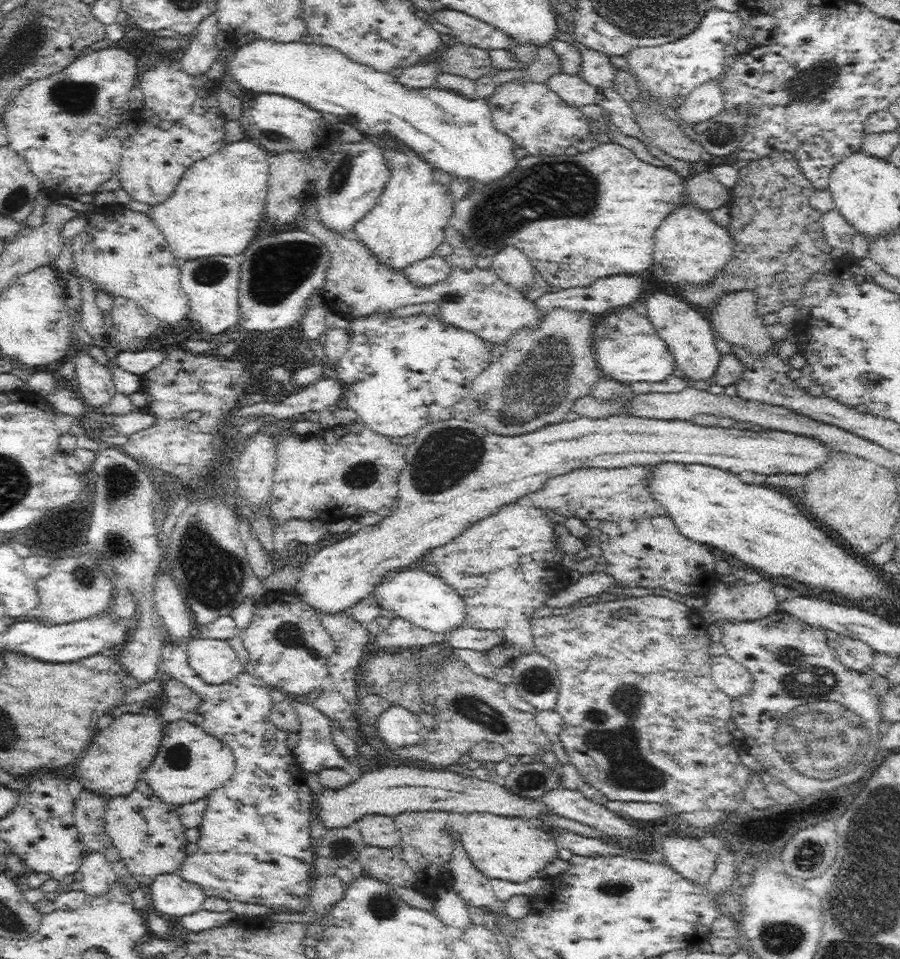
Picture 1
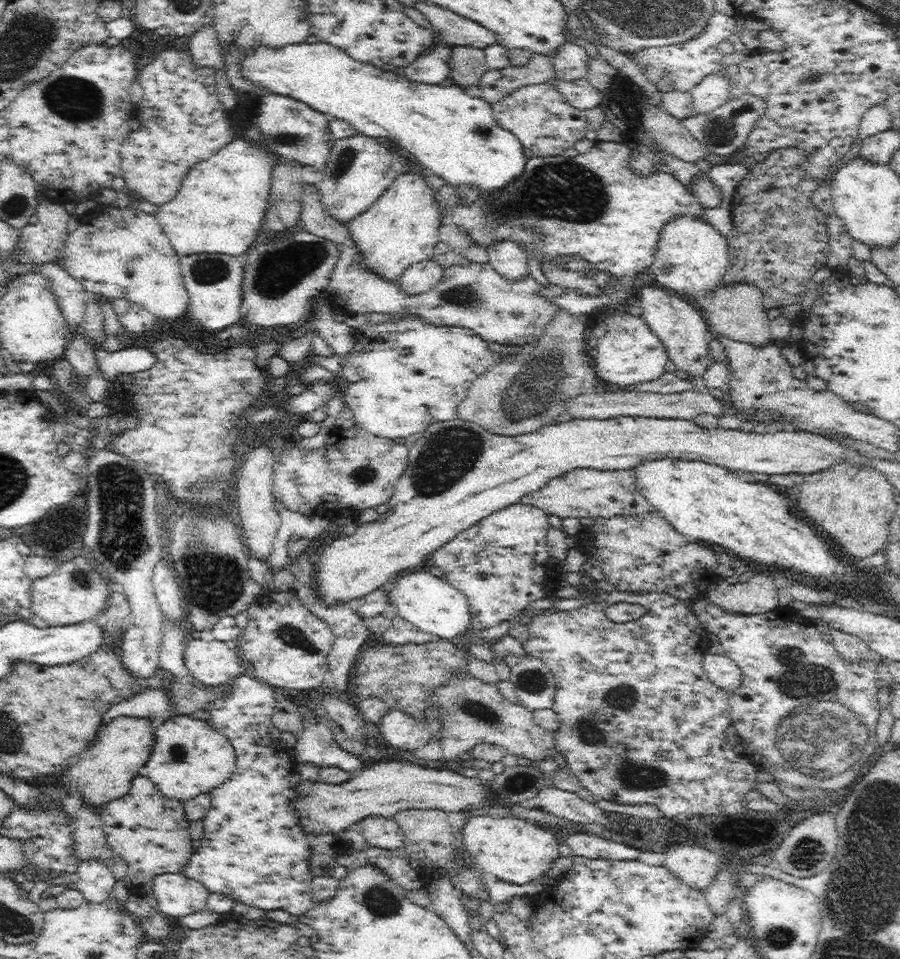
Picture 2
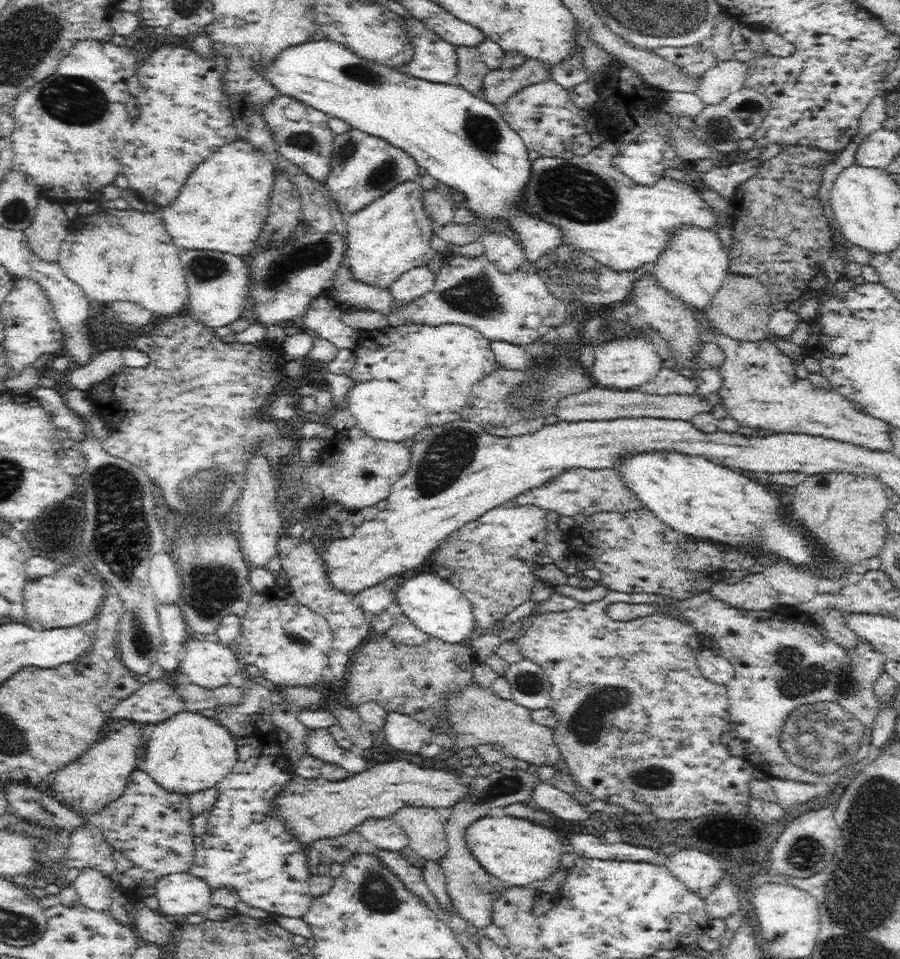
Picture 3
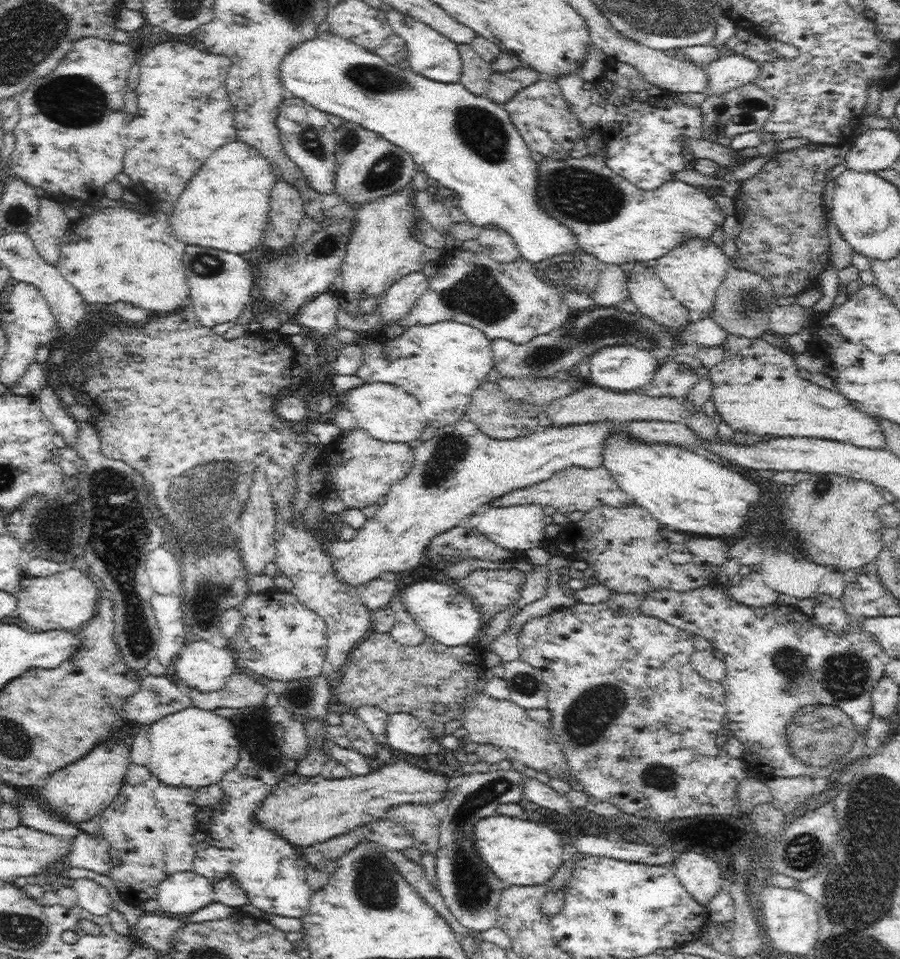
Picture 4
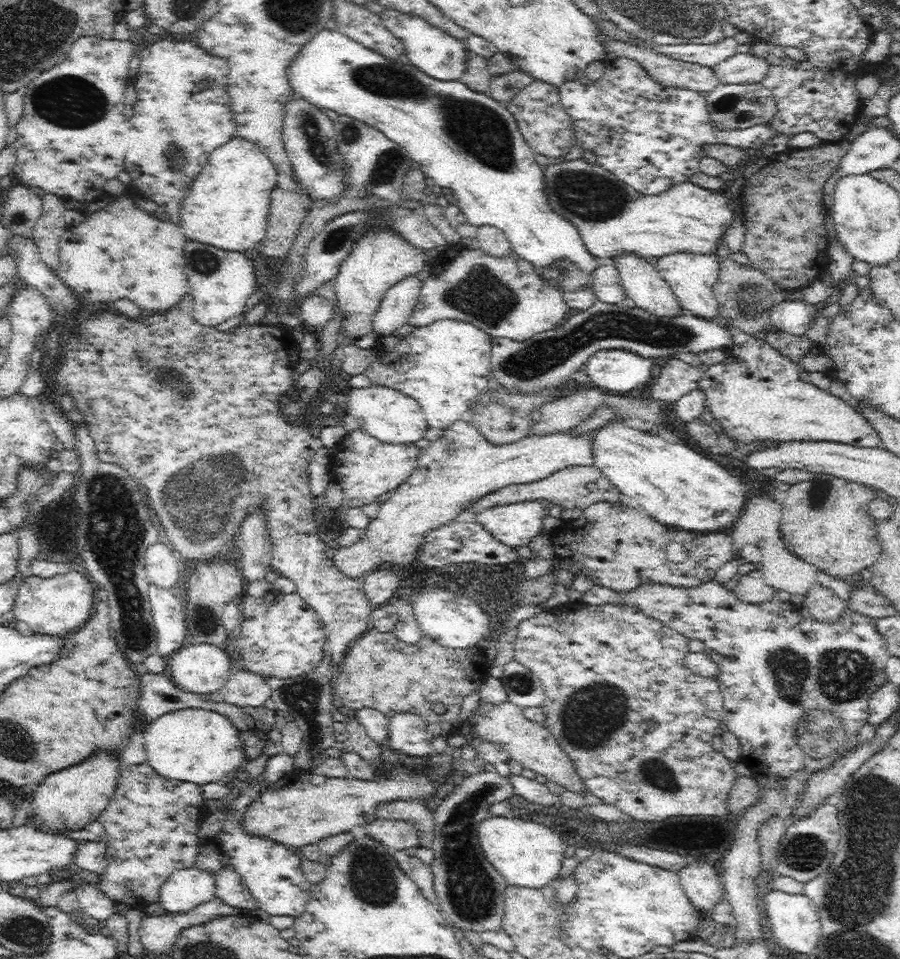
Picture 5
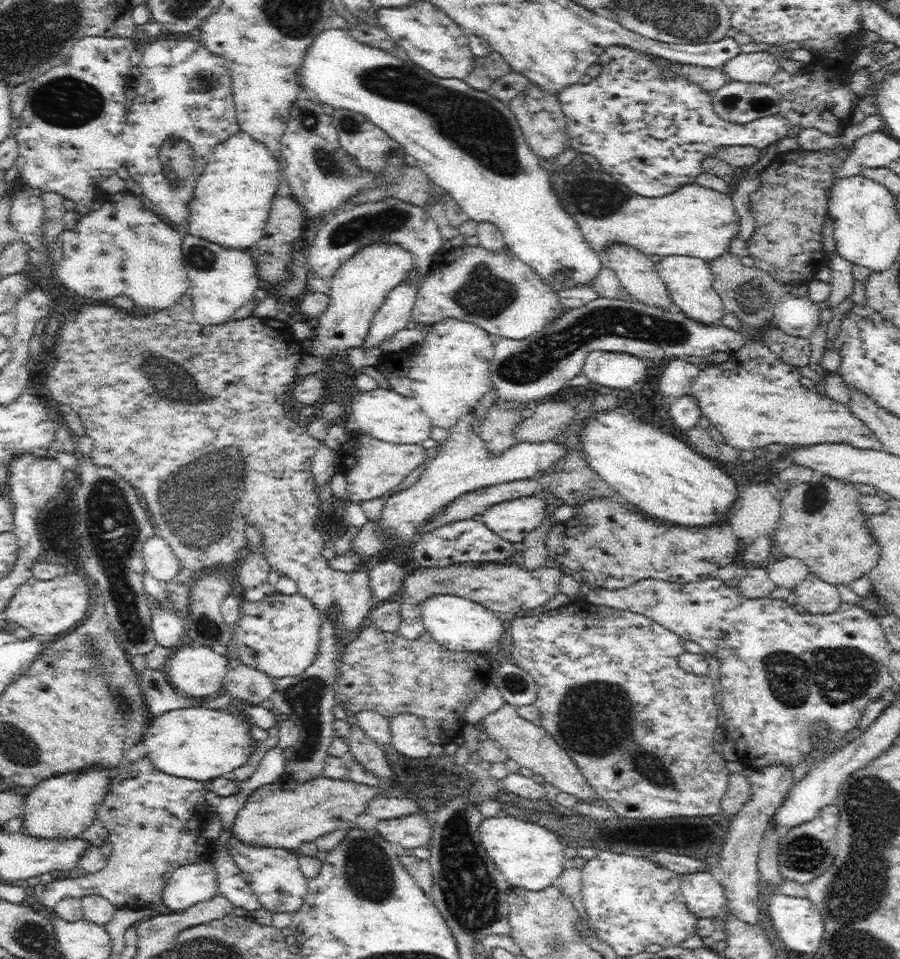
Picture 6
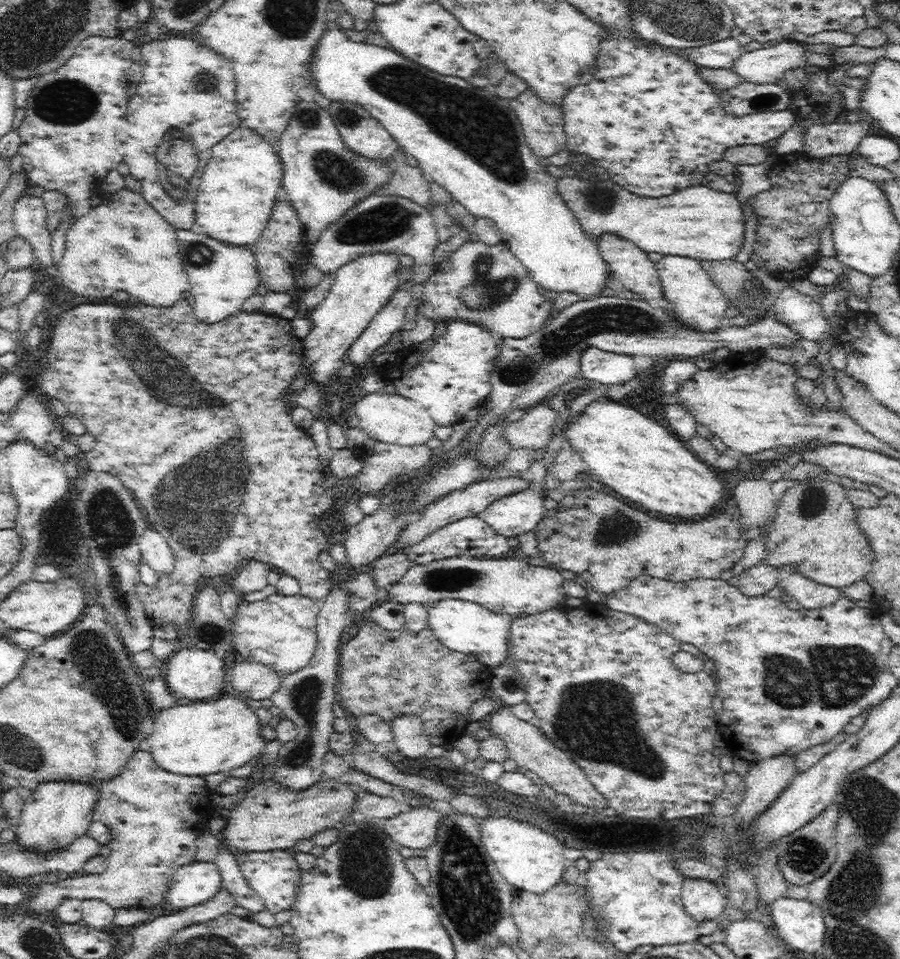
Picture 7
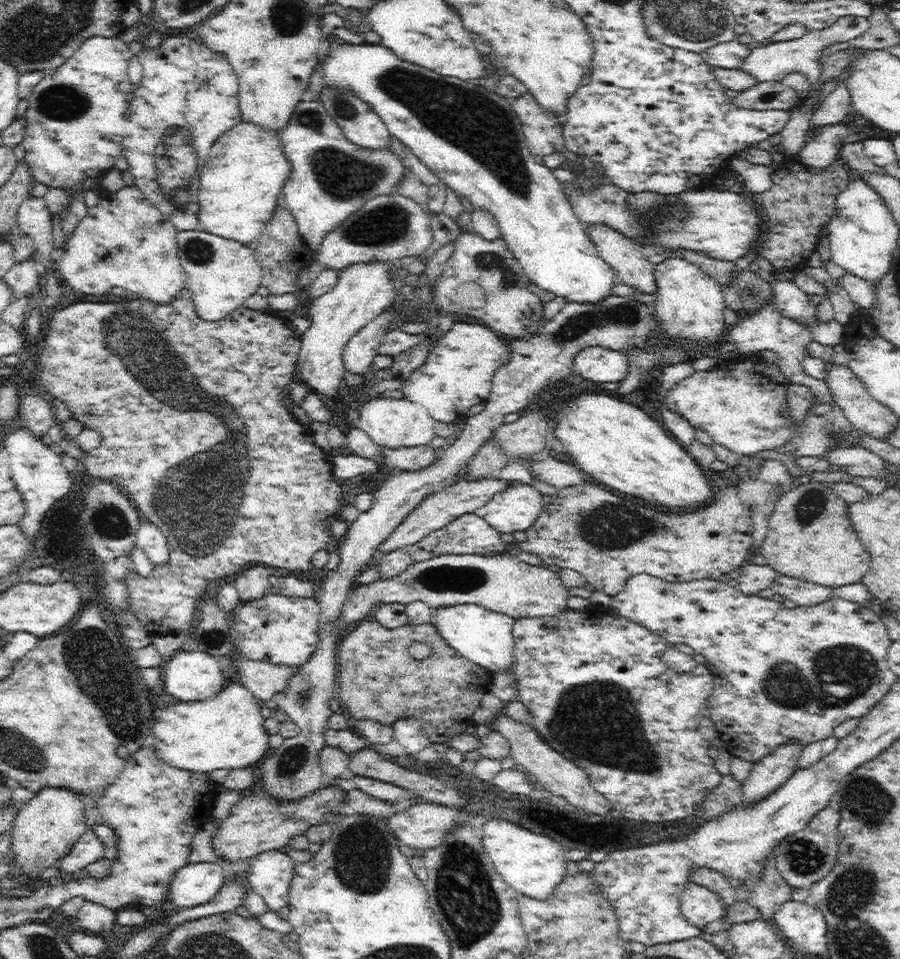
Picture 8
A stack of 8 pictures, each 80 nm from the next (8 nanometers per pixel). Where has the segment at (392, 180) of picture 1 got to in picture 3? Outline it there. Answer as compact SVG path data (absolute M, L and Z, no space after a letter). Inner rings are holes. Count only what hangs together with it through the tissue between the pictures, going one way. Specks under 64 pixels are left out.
M415 179L401 182L383 197L377 198L368 206L345 218L348 233L345 236L347 248L343 262L350 265L350 272L354 279L376 287L389 287L407 270L424 266L428 260L437 255L430 246L435 229L422 203L423 190Z

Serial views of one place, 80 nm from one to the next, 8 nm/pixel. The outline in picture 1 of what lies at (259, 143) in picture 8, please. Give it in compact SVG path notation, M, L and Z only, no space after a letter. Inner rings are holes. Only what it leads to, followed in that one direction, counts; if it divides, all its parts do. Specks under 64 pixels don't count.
M244 139L228 143L210 156L197 160L186 169L176 190L164 202L151 205L150 218L164 232L172 254L180 260L194 260L202 256L241 255L244 248L256 238L256 230L265 214L269 179L269 152L253 140Z

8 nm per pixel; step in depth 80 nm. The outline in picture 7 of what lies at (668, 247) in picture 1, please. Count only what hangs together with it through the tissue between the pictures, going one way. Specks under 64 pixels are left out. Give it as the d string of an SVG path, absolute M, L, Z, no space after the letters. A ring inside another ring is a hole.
M664 255L661 260L655 262L655 269L662 283L663 298L673 304L673 312L668 313L674 315L682 325L688 325L703 333L709 333L725 326L724 314L729 302L724 293L714 284L711 276L702 269L698 259Z

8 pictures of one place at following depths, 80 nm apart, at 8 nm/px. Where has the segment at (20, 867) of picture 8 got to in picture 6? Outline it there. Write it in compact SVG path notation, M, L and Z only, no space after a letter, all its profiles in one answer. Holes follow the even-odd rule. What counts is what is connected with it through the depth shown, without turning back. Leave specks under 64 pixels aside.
M98 765L78 772L68 772L62 776L45 778L31 793L25 795L25 810L22 818L22 831L38 839L71 839L84 832L96 816L96 810L104 794L108 792L111 770Z

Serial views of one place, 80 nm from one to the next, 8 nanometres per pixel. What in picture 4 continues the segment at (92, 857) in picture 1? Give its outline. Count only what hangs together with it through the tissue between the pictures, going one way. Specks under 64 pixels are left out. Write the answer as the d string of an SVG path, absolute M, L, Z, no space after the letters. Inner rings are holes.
M90 878L74 881L73 889L76 891L79 905L92 916L107 916L114 909L110 892Z

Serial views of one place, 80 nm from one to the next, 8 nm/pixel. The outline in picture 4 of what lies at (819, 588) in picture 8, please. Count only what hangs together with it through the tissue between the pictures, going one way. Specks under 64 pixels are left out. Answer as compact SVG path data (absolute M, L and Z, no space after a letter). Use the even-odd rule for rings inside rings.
M816 594L814 599L816 599L814 616L818 624L836 634L848 632L849 616L844 610L841 599L828 594Z

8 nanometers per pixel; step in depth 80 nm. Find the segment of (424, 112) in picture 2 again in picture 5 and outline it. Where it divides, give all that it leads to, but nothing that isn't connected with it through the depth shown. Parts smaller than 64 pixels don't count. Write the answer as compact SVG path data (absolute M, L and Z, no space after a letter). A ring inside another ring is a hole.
M322 30L318 32L316 36L307 42L302 50L296 55L296 58L290 63L287 74L290 87L292 91L300 94L306 101L311 102L318 108L328 108L328 110L334 110L339 115L345 114L351 116L356 120L361 120L374 128L377 128L380 132L383 132L390 140L393 140L396 144L402 145L414 165L419 167L423 173L430 178L433 178L435 184L441 186L441 188L451 188L454 196L457 199L457 204L465 217L465 220L474 226L494 226L503 231L503 234L510 241L512 251L519 254L524 260L532 263L540 271L540 268L552 264L558 259L564 259L574 262L580 270L580 275L591 276L593 270L601 263L597 257L588 252L585 244L580 237L580 232L577 226L574 226L573 222L566 220L561 214L552 210L552 205L549 203L548 195L546 194L546 182L544 176L543 167L536 161L536 152L528 146L525 138L522 136L519 126L513 117L513 114L507 109L506 104L492 99L488 93L478 93L471 90L466 83L459 80L438 80L428 76L425 72L418 69L412 63L408 62L402 64L400 60L390 60L385 56L382 56L376 50L370 50L363 44L356 42L354 39L348 38L345 34L340 34L336 30Z

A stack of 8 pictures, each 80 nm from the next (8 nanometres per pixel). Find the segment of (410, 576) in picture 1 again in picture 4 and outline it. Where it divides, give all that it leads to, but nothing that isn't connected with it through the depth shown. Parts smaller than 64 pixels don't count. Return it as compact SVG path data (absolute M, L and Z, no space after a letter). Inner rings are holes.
M422 580L406 590L399 596L403 599L406 610L416 621L416 624L431 639L440 644L453 647L465 644L474 644L478 636L484 633L486 624L481 620L481 611L475 601L468 595L462 594L442 582Z

